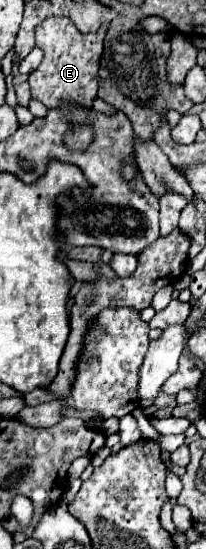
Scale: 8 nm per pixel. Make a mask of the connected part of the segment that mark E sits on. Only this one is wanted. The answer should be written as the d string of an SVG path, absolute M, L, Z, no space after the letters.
M50 17L36 27L36 45L44 51L44 59L28 77L32 99L42 101L46 107L58 107L60 99L90 107L98 89L98 65L104 49L104 33L82 35L72 21Z

